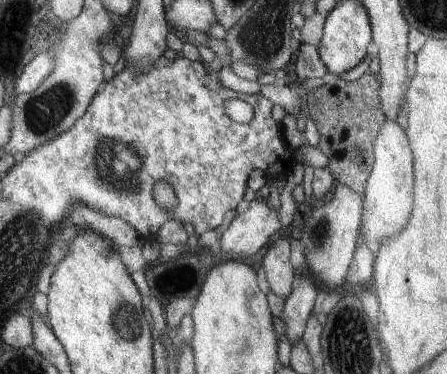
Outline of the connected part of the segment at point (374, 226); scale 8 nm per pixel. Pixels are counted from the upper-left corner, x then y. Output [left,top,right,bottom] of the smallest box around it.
[360,119,413,242]

